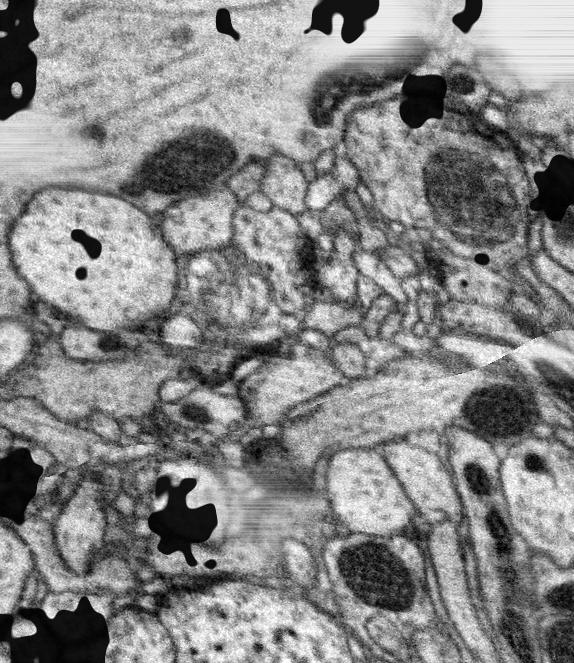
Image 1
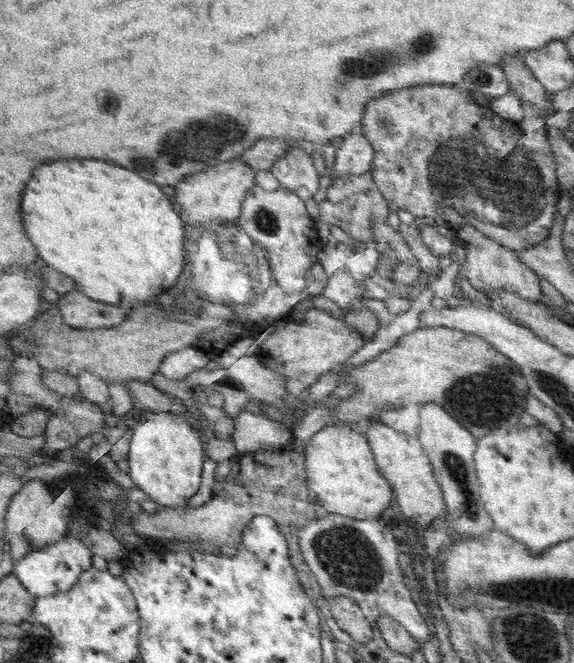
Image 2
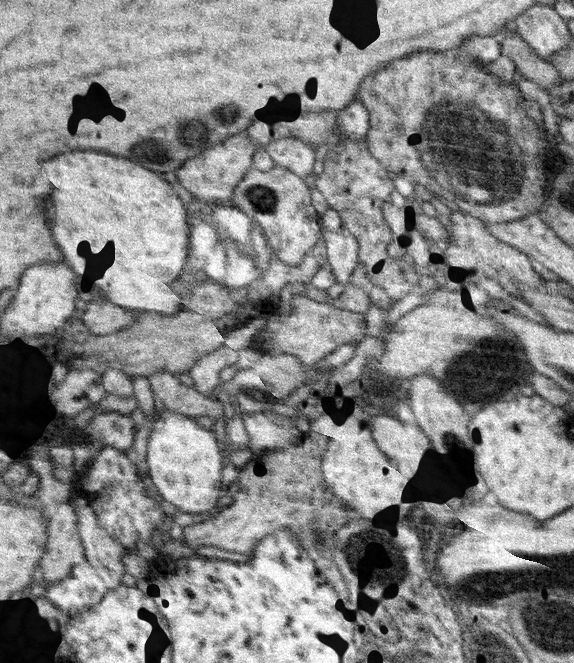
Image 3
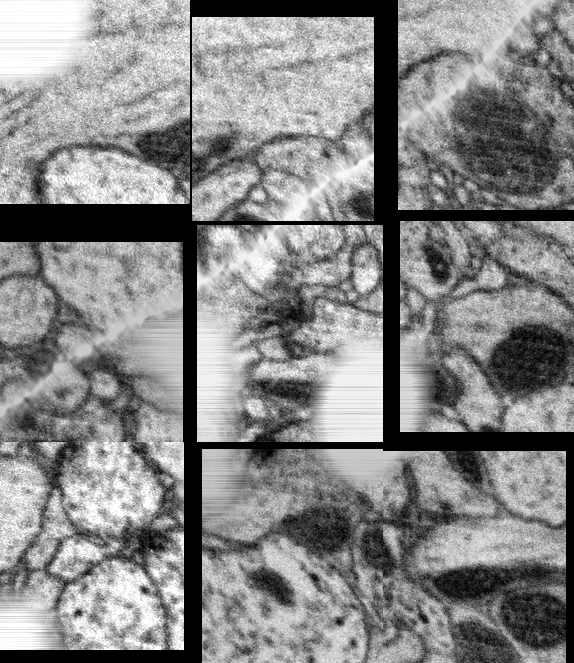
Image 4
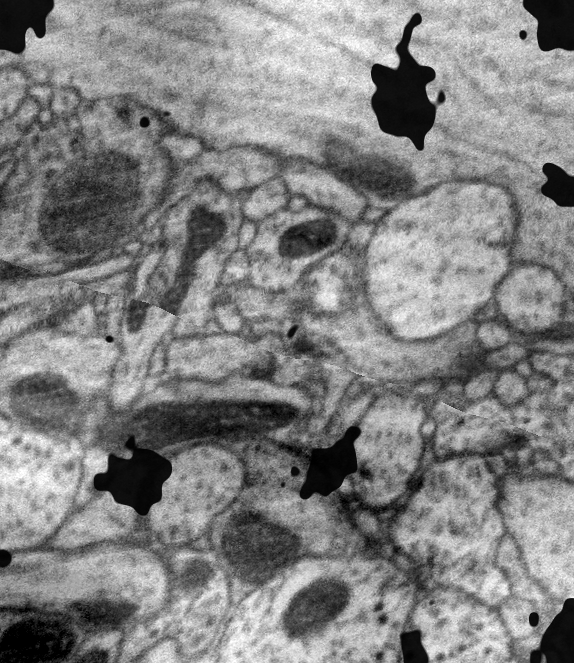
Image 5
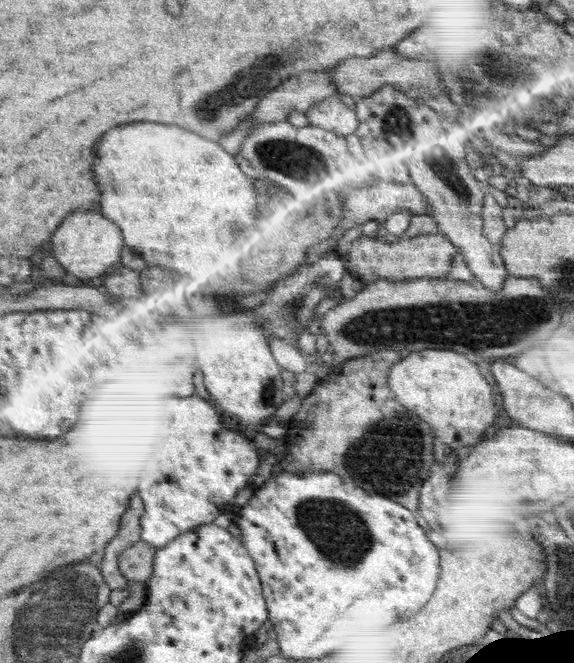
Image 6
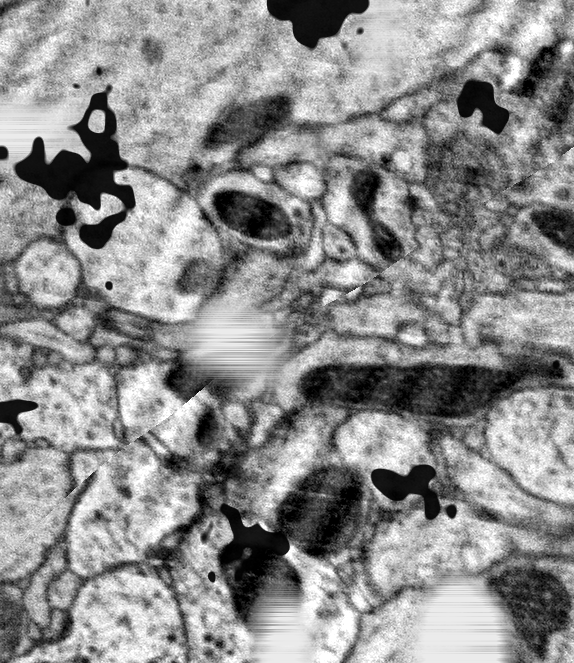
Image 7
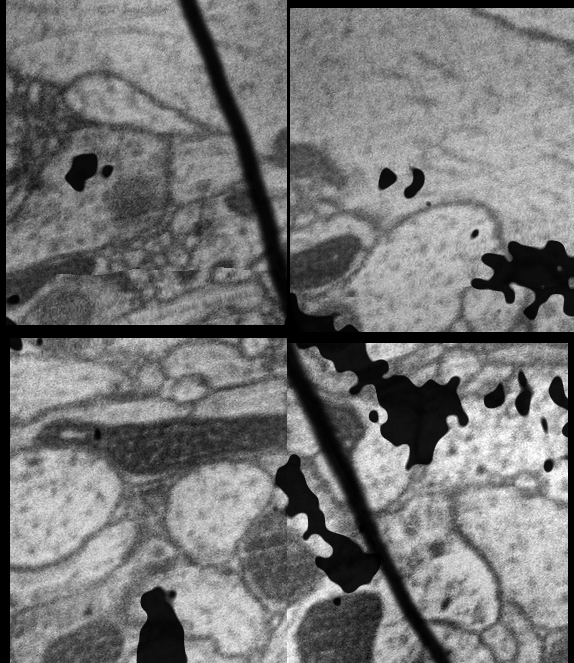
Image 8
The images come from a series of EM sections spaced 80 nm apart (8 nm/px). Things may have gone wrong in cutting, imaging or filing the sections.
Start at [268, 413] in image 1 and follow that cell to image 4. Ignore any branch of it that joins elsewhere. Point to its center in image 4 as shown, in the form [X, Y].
[341, 330]

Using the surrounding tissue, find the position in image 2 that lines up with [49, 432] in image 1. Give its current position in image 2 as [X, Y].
[42, 397]

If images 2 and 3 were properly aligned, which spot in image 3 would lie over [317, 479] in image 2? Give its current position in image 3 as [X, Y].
[336, 483]

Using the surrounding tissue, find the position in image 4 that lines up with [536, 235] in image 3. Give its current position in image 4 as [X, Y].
[571, 226]

